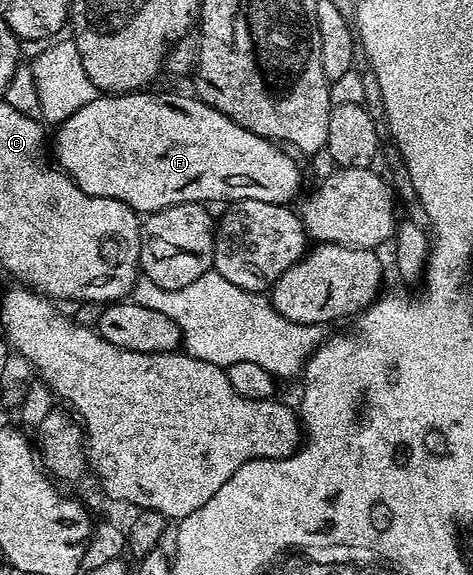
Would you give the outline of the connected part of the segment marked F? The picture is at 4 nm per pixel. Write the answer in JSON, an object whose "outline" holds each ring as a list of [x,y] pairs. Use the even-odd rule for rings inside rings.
{"outline":[[[154,91],[96,96],[57,126],[58,134],[52,137],[53,156],[54,153],[58,156],[58,168],[77,183],[80,191],[93,197],[120,199],[139,215],[186,202],[233,203],[260,199],[260,203],[290,205],[301,191],[302,173],[281,144],[240,127],[240,123],[208,107],[208,103],[199,101],[197,96],[150,92]]]}

